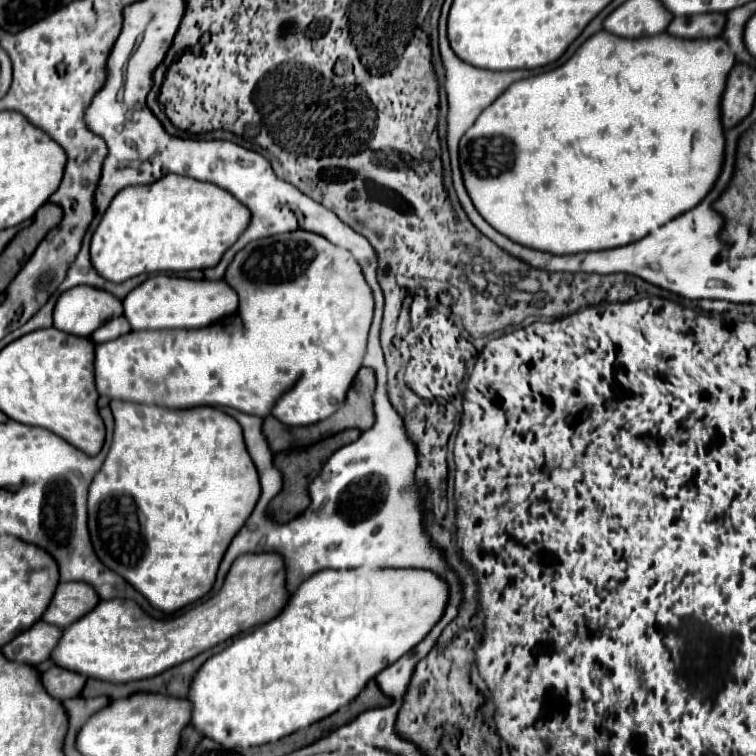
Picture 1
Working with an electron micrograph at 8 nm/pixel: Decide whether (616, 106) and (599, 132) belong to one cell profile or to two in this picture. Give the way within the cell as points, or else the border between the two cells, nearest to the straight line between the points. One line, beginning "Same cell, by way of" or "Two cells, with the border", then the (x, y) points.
Same cell, by way of (599, 131)

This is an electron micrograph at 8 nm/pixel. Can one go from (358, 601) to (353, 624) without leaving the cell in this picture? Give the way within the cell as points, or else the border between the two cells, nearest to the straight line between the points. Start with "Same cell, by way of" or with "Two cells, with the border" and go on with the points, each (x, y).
Same cell, by way of (360, 619)

